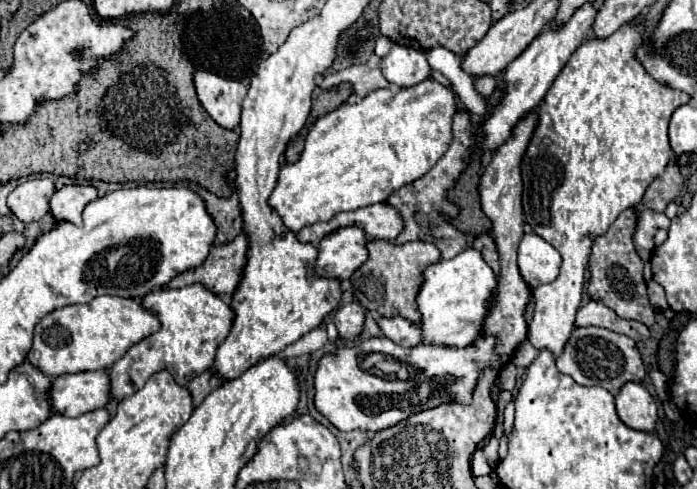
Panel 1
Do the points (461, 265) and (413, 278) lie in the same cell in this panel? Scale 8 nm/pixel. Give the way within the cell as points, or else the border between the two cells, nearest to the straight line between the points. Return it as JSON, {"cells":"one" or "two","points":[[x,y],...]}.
{"cells":"two","points":[[420,326],[421,318],[419,308],[416,306],[416,296],[423,286],[425,269],[442,259]]}

